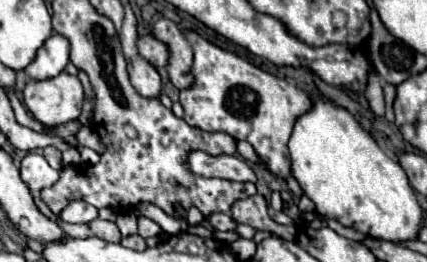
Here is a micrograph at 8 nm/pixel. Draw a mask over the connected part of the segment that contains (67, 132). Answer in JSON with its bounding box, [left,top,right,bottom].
[53,122,81,146]

